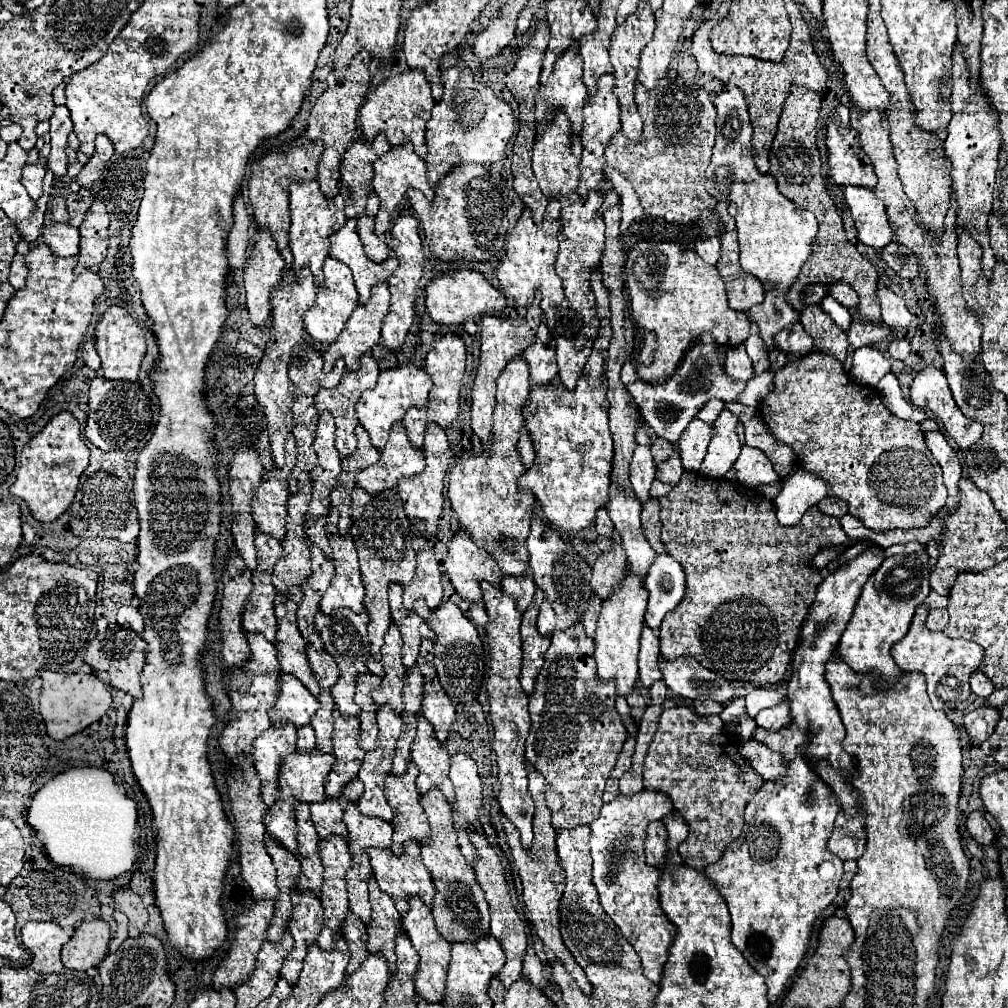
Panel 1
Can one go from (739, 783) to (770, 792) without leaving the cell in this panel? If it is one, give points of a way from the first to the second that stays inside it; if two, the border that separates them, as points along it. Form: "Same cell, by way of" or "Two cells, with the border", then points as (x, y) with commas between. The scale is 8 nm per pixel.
Two cells, with the border (736, 839), (743, 832), (743, 815), (748, 802), (763, 786), (761, 776), (747, 763), (746, 759), (742, 758), (742, 755), (739, 755), (741, 742)

